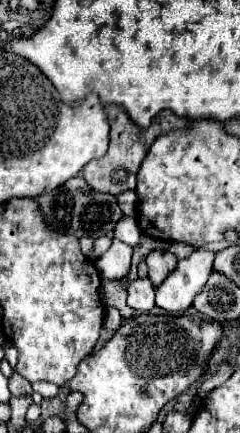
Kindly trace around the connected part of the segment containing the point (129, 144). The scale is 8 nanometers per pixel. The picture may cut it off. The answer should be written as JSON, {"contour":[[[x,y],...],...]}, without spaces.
{"contour":[[[109,104],[107,106],[107,112],[109,112],[109,122],[111,122],[111,142],[109,142],[109,150],[103,158],[99,160],[93,160],[89,162],[85,168],[83,168],[83,178],[87,180],[87,184],[97,190],[97,192],[105,192],[105,194],[113,194],[113,196],[119,196],[127,190],[135,190],[135,176],[137,176],[137,170],[147,154],[147,148],[153,144],[153,140],[159,136],[159,134],[165,134],[169,130],[175,130],[175,128],[185,128],[189,122],[175,116],[173,112],[161,112],[147,130],[139,128],[131,118],[129,114],[117,106],[117,104]]]}

